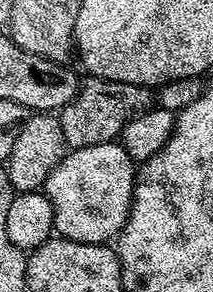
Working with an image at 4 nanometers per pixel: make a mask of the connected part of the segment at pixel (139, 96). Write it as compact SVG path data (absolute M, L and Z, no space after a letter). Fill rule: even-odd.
M86 80L81 83L78 95L65 106L57 115L60 128L64 128L64 140L70 150L88 148L92 144L104 144L105 142L115 141L121 135L122 129L127 122L133 120L138 114L151 109L152 94L145 86L136 84L124 84L119 87L116 82L104 82L101 80Z

